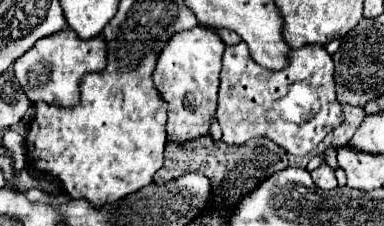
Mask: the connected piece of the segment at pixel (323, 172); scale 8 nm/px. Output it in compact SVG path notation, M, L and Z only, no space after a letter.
M322 164L320 168L312 170L310 176L312 176L312 180L314 180L320 188L324 188L324 190L330 190L330 188L336 188L336 186L338 186L336 176L334 176L334 170L332 170L328 164Z

